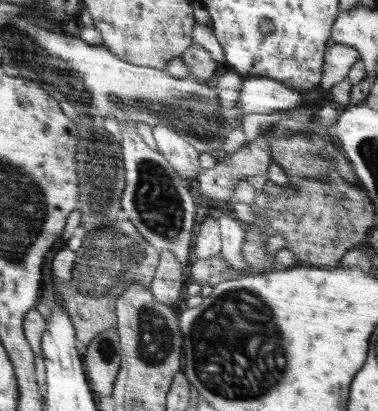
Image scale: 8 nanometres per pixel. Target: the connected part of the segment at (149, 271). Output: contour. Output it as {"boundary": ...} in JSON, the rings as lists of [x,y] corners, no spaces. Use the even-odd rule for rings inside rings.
{"boundary":[[[121,218],[106,230],[89,233],[82,239],[76,253],[72,276],[68,282],[55,281],[54,291],[65,300],[66,311],[77,328],[78,340],[84,350],[102,331],[118,329],[115,306],[118,297],[133,281],[150,287],[159,263],[157,252],[135,230],[129,219]]]}

